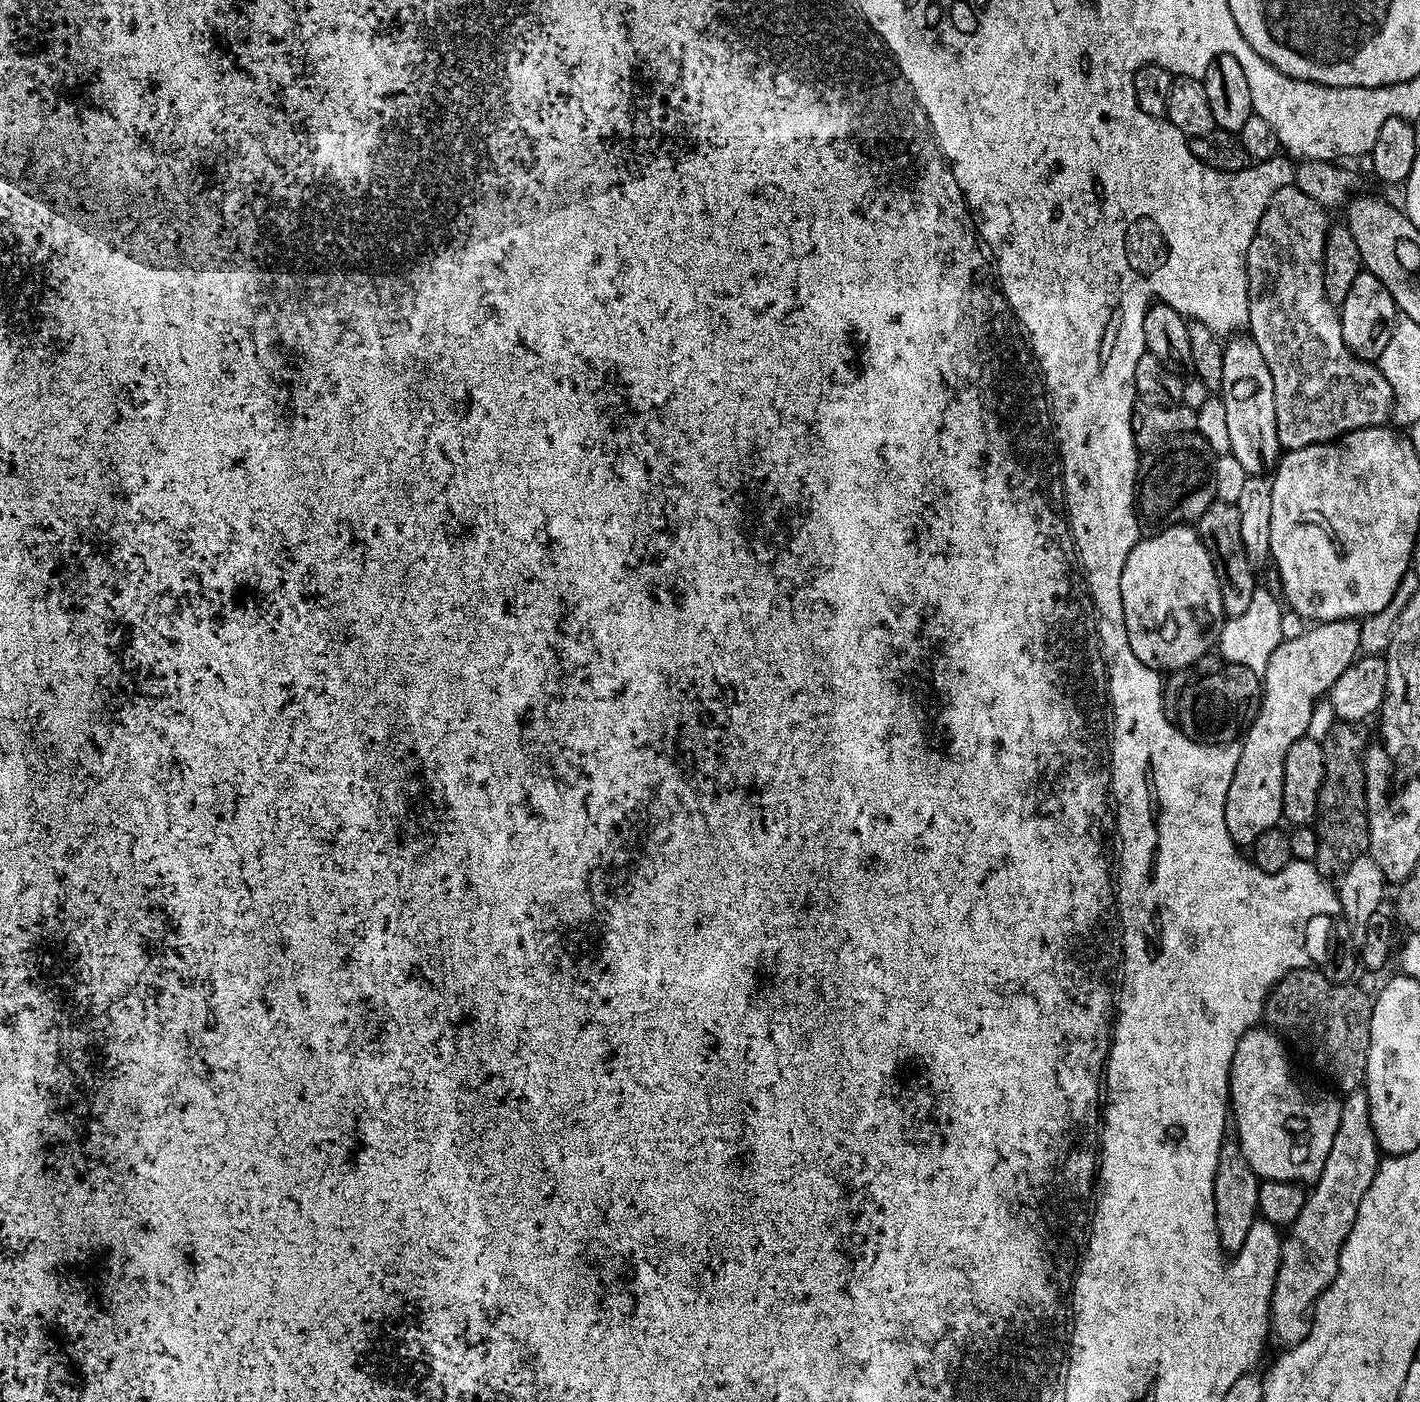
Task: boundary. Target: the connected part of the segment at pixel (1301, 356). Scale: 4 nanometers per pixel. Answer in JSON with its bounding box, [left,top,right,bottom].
[1246,186,1392,452]

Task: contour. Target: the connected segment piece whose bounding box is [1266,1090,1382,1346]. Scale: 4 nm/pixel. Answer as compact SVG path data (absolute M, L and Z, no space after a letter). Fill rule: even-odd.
M1363 1090L1349 1092L1343 1097L1340 1106L1338 1130L1334 1134L1334 1146L1330 1146L1330 1154L1326 1154L1326 1166L1322 1166L1322 1174L1311 1185L1301 1213L1298 1214L1280 1241L1280 1265L1270 1298L1270 1314L1266 1318L1271 1339L1273 1341L1276 1339L1278 1343L1284 1344L1280 1346L1291 1346L1306 1338L1316 1300L1334 1282L1340 1251L1354 1226L1354 1218L1358 1214L1362 1194L1366 1194L1381 1159L1382 1153L1376 1146L1376 1135L1370 1126L1368 1093Z

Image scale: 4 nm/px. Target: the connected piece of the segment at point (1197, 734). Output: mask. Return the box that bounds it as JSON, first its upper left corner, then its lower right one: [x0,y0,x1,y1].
[1175,663,1262,746]

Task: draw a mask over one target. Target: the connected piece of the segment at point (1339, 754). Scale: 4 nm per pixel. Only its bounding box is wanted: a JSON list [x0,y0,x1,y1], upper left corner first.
[1314,720,1369,882]

